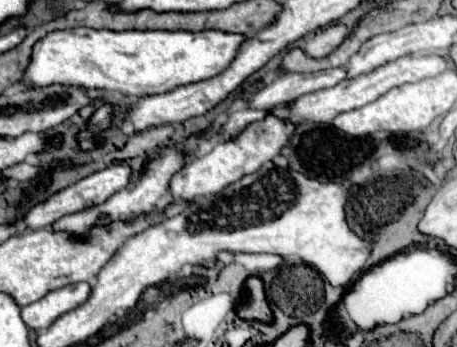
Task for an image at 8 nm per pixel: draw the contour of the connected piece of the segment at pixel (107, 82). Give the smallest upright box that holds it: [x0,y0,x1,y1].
[24,30,248,96]

